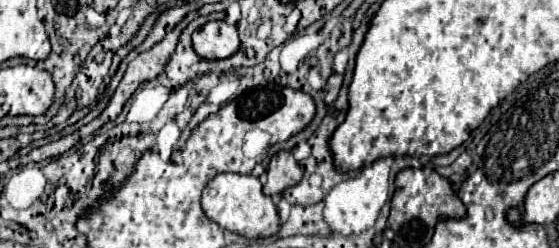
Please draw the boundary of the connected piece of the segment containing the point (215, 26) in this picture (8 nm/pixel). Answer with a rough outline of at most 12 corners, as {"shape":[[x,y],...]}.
{"shape":[[208,22],[192,34],[194,50],[206,60],[238,52],[238,28]]}

